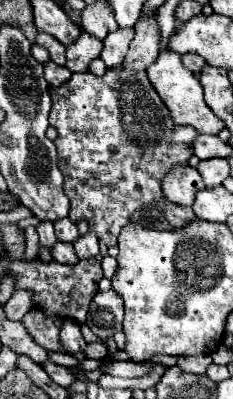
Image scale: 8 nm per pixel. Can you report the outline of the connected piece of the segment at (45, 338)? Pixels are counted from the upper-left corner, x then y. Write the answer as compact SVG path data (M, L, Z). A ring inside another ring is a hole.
M31 310L21 318L21 324L39 346L43 346L45 350L61 352L59 344L59 328L63 324L61 318L45 318L43 312Z

